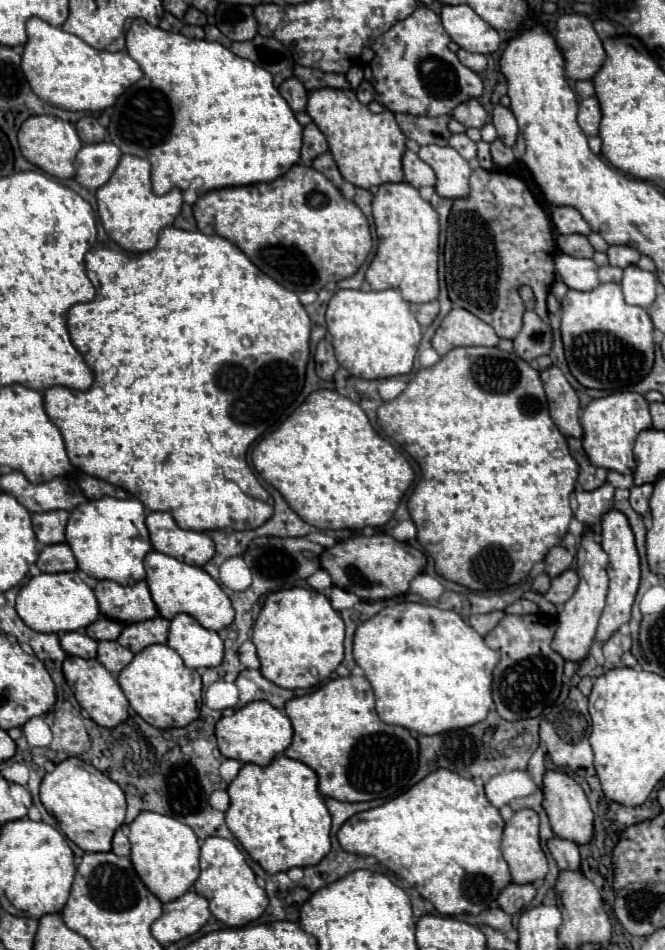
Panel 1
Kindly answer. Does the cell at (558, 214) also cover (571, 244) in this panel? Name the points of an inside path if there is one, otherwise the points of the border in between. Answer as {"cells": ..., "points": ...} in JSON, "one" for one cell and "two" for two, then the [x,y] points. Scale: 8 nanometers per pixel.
{"cells":"two","points":[[555,233],[576,233],[588,236]]}

